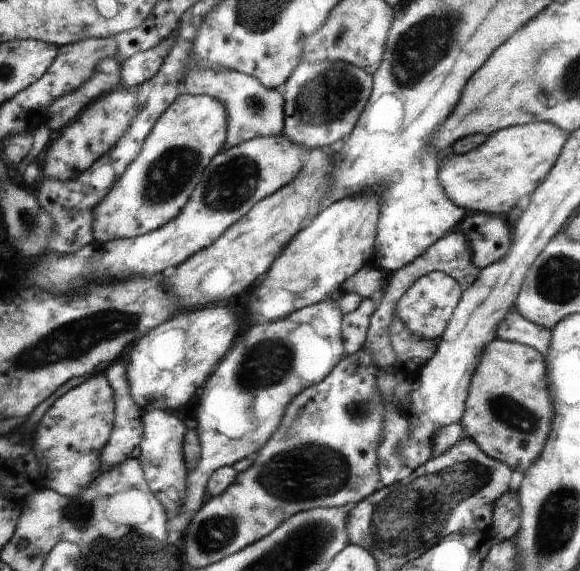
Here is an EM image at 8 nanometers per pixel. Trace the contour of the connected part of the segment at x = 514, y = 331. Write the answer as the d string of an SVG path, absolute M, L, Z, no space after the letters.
M510 311L502 323L500 323L499 337L509 342L524 344L548 355L550 343L552 343L552 331L539 324L524 319L518 312Z

